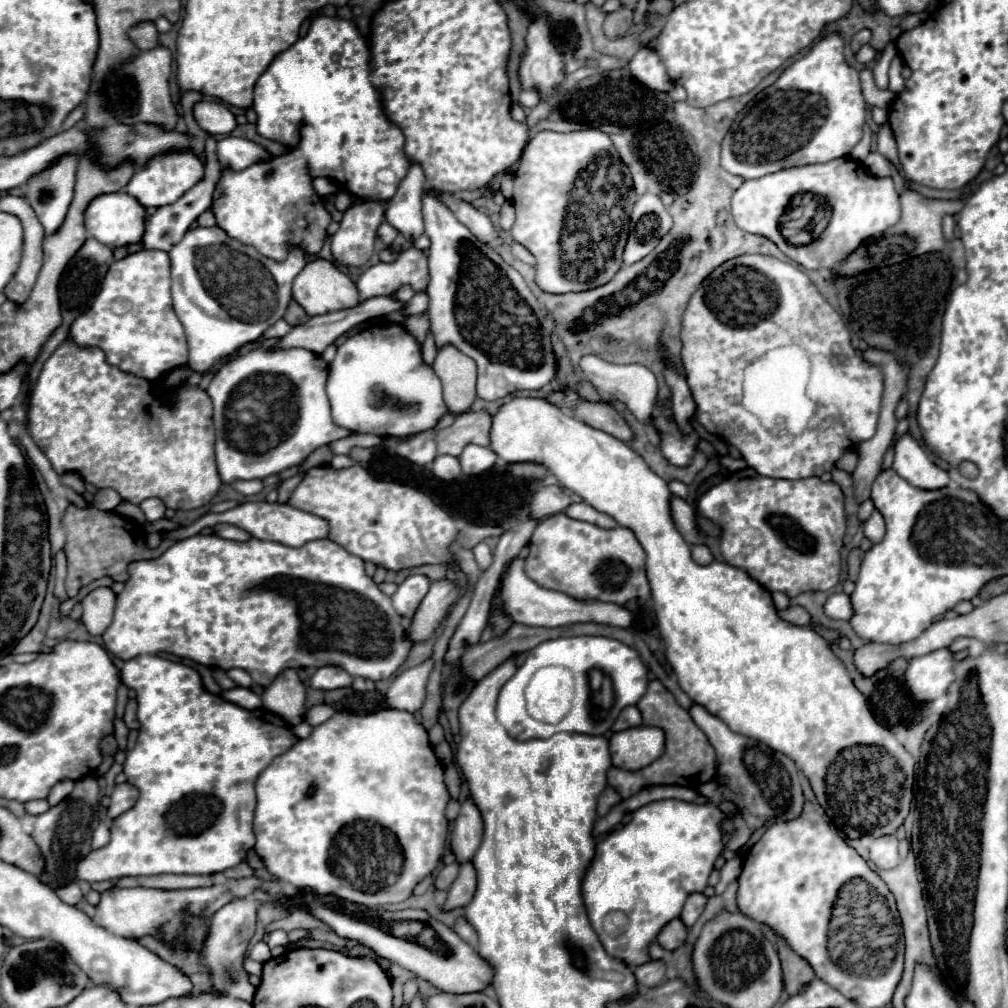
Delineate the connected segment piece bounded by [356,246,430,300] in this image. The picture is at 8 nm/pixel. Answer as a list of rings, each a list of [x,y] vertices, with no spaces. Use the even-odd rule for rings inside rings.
[[[416,246],[400,252],[398,260],[386,264],[378,262],[370,266],[356,282],[360,300],[368,300],[374,296],[394,296],[398,288],[412,286],[414,292],[426,292],[430,280],[428,258]]]

